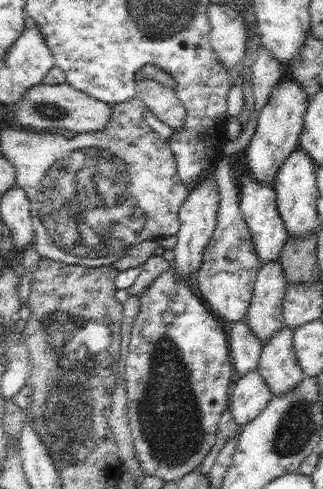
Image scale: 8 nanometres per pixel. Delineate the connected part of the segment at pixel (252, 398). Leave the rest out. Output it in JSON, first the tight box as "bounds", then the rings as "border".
{"bounds":[229,368,273,428],"border":[[[257,368],[242,377],[236,376],[234,380],[236,386],[229,406],[238,428],[242,428],[264,411],[273,396],[266,379]]]}

